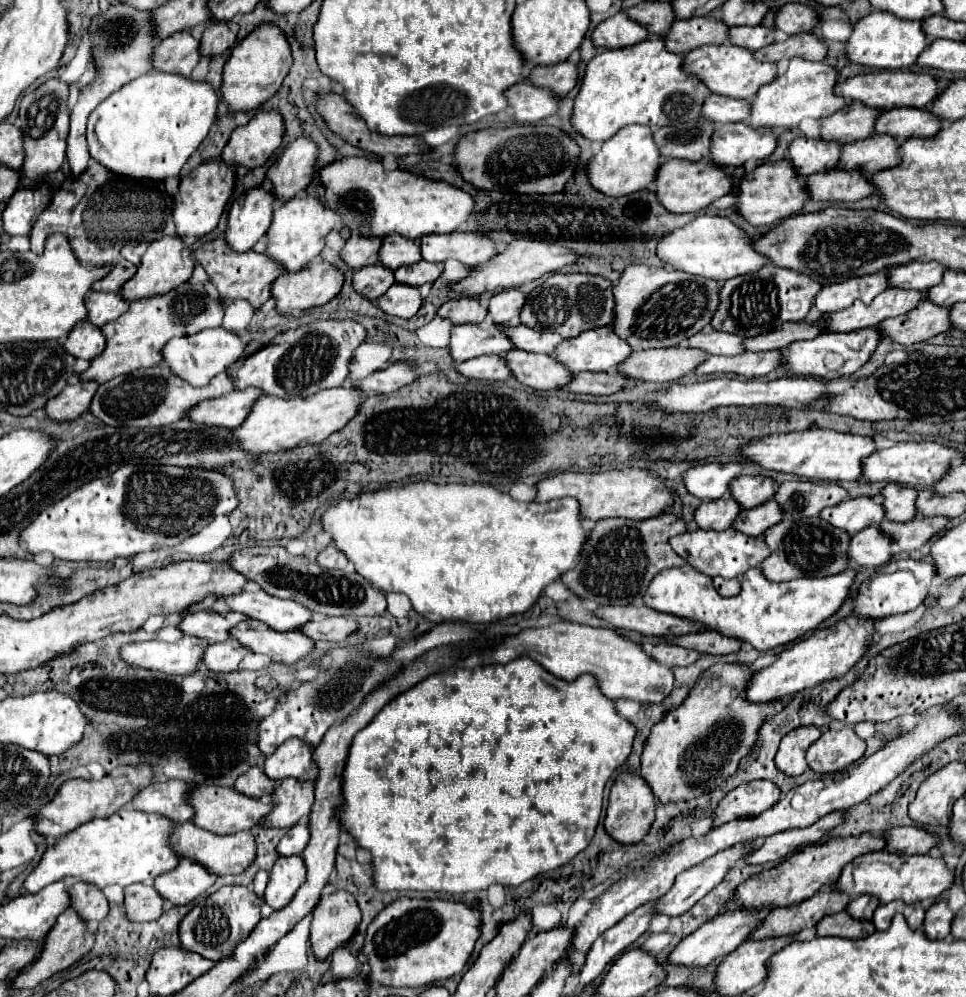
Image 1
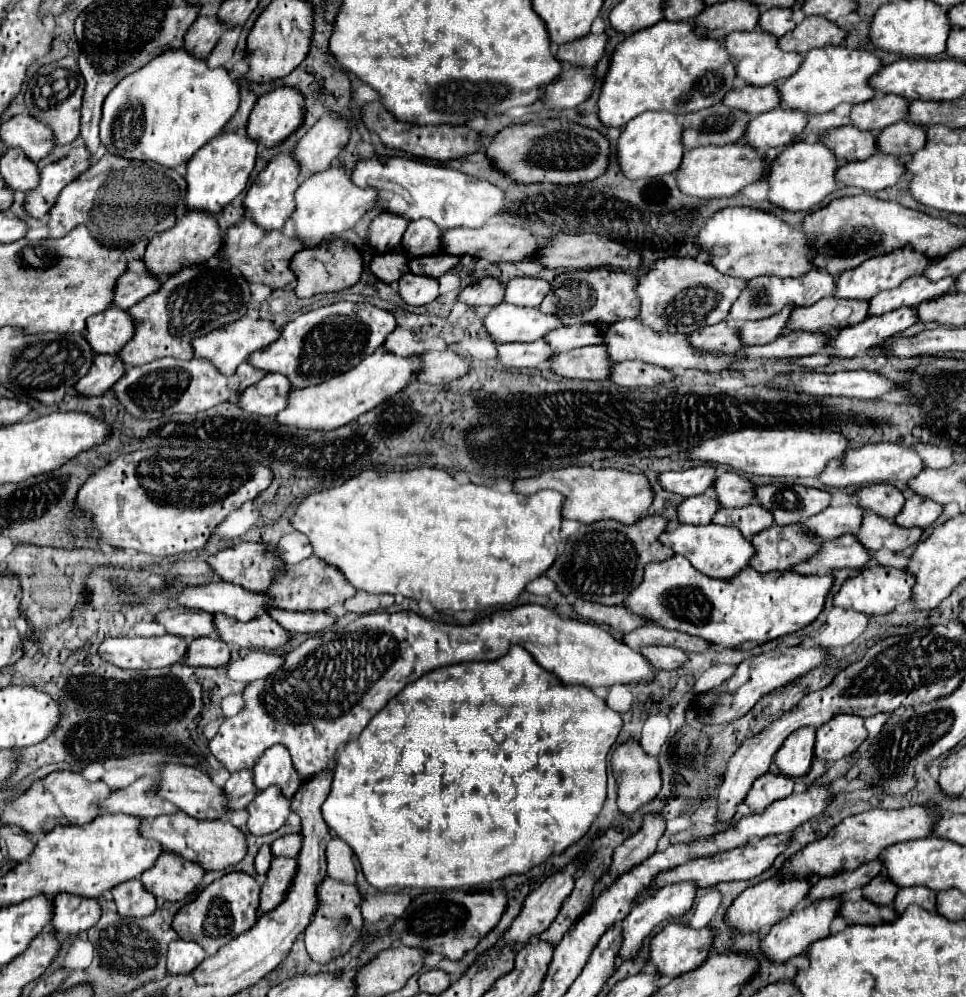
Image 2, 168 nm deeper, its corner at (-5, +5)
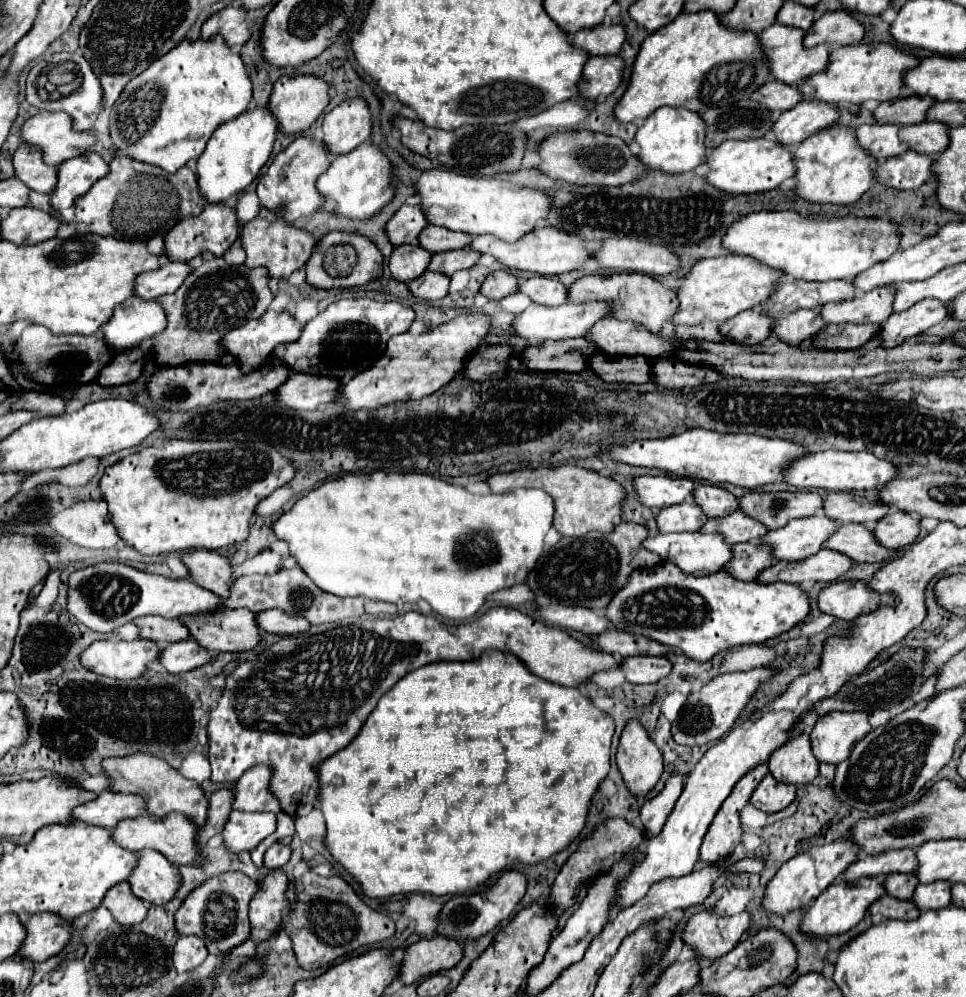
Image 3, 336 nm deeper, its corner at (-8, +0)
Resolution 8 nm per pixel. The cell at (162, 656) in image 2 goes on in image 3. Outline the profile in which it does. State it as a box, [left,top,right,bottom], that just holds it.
[79,639,159,679]

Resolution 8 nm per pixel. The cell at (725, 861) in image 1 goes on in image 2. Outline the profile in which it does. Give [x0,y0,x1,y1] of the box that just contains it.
[620,882,696,956]

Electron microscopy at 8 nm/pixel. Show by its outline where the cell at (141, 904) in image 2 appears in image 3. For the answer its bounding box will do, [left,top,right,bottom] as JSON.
[103,881,147,925]

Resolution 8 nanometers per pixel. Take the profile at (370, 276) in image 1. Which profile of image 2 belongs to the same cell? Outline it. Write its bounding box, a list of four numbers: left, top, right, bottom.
[370,250,408,284]

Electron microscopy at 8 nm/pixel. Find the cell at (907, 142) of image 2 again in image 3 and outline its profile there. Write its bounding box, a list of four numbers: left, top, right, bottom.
[899,121,949,155]

